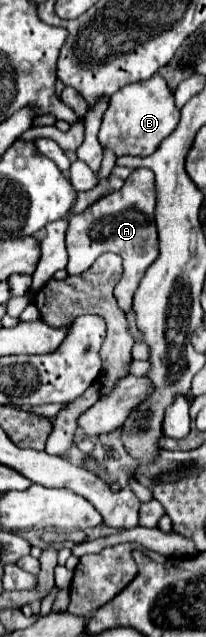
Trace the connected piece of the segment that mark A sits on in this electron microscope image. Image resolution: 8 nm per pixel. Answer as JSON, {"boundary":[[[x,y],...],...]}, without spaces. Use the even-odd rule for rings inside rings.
{"boundary":[[[137,168],[123,184],[119,192],[103,196],[99,202],[91,204],[85,212],[73,214],[65,232],[65,244],[69,254],[67,274],[83,274],[97,256],[105,252],[115,252],[123,258],[123,280],[115,286],[115,298],[123,312],[131,310],[131,300],[139,280],[145,276],[147,268],[159,256],[159,240],[155,228],[155,178],[147,168]]]}

